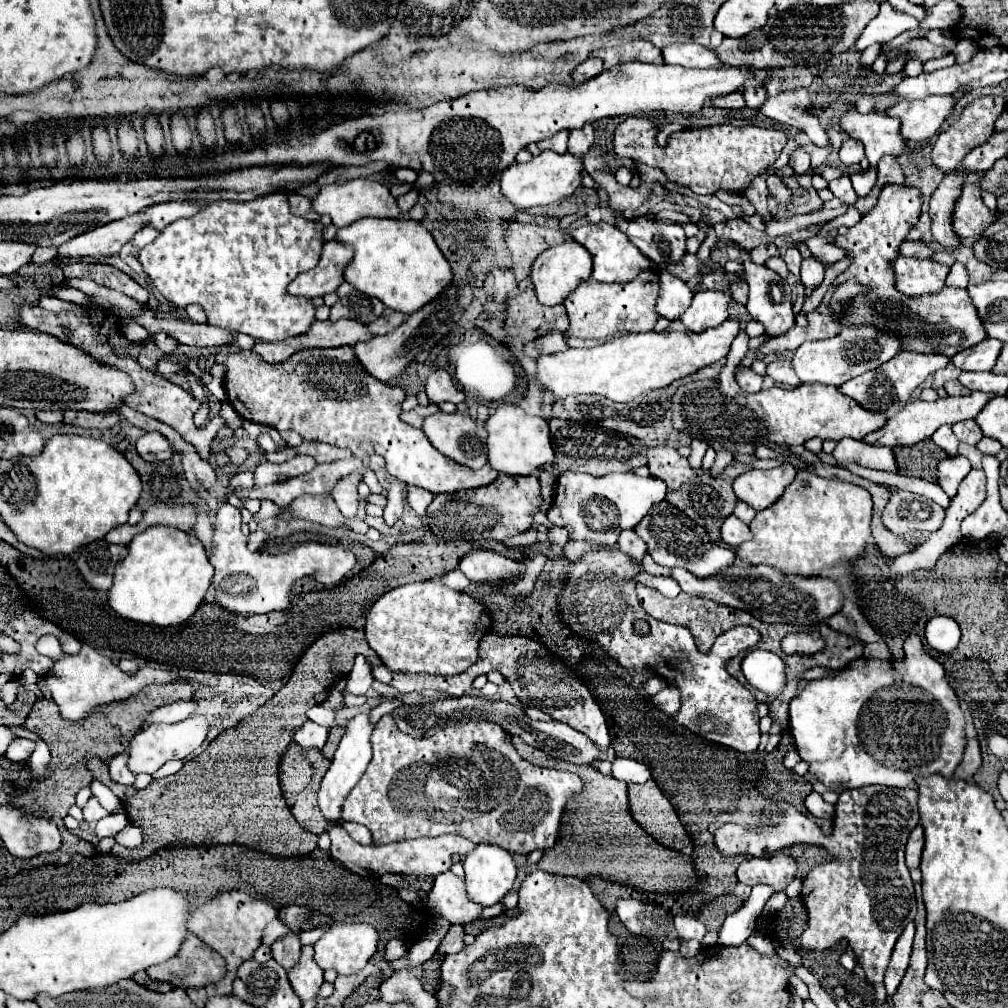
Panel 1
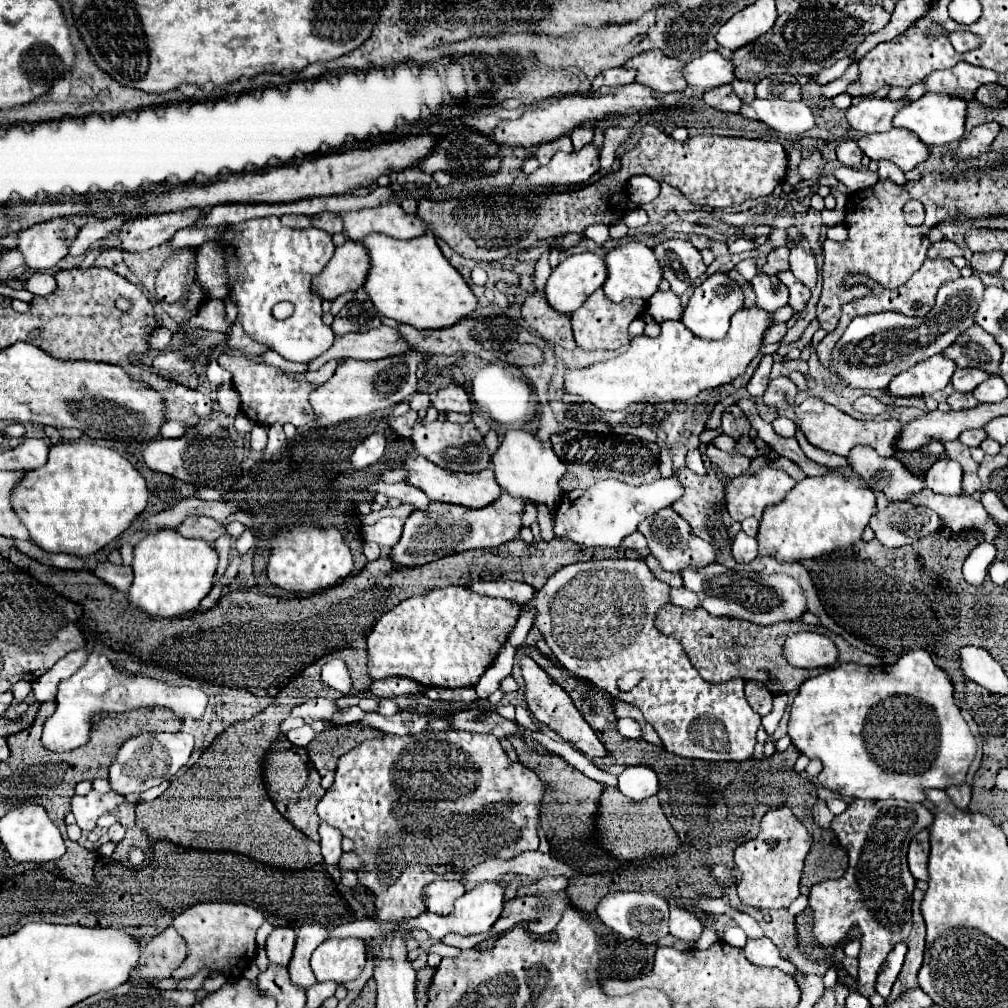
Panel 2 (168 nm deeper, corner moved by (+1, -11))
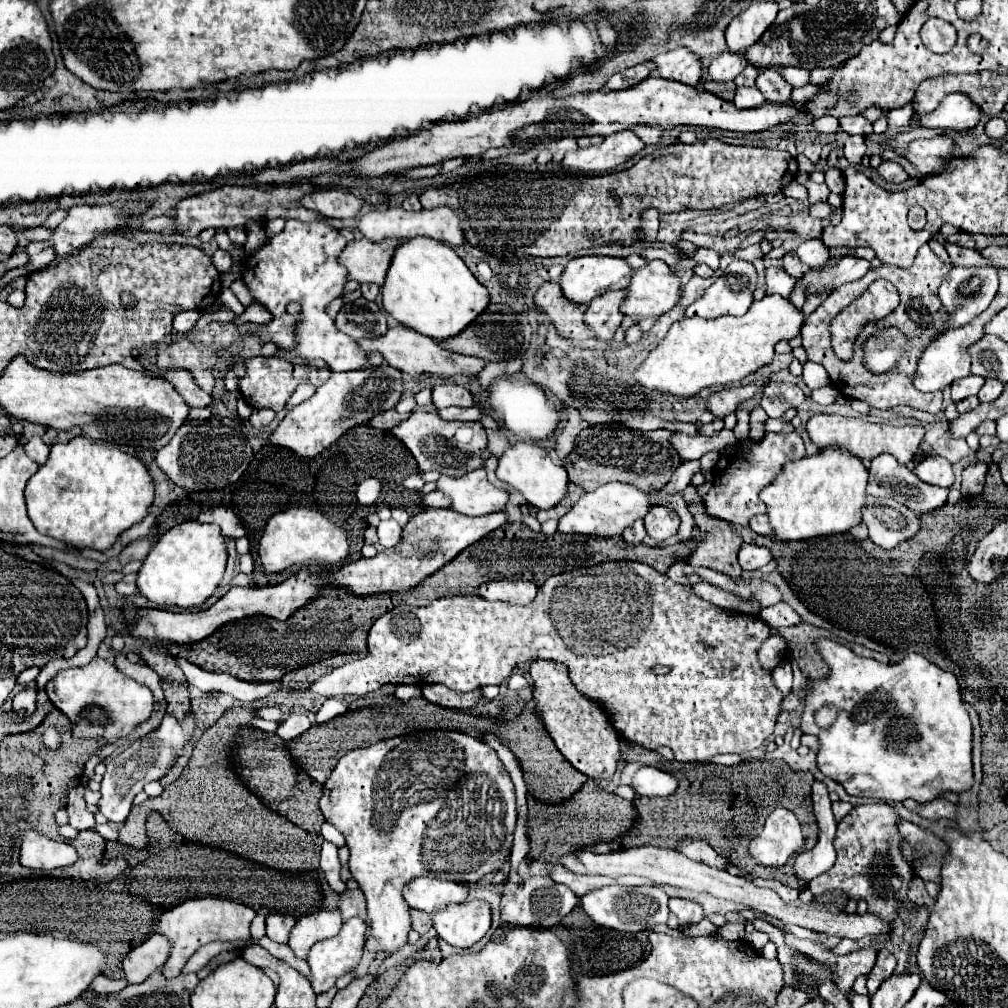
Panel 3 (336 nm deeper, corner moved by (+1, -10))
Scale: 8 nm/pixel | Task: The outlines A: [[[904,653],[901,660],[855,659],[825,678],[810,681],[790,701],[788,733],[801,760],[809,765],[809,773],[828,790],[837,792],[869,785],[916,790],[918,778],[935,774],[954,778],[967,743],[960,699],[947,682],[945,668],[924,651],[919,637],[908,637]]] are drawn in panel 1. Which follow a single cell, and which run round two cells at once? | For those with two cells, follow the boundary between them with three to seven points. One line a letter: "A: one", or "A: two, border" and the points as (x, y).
A: one

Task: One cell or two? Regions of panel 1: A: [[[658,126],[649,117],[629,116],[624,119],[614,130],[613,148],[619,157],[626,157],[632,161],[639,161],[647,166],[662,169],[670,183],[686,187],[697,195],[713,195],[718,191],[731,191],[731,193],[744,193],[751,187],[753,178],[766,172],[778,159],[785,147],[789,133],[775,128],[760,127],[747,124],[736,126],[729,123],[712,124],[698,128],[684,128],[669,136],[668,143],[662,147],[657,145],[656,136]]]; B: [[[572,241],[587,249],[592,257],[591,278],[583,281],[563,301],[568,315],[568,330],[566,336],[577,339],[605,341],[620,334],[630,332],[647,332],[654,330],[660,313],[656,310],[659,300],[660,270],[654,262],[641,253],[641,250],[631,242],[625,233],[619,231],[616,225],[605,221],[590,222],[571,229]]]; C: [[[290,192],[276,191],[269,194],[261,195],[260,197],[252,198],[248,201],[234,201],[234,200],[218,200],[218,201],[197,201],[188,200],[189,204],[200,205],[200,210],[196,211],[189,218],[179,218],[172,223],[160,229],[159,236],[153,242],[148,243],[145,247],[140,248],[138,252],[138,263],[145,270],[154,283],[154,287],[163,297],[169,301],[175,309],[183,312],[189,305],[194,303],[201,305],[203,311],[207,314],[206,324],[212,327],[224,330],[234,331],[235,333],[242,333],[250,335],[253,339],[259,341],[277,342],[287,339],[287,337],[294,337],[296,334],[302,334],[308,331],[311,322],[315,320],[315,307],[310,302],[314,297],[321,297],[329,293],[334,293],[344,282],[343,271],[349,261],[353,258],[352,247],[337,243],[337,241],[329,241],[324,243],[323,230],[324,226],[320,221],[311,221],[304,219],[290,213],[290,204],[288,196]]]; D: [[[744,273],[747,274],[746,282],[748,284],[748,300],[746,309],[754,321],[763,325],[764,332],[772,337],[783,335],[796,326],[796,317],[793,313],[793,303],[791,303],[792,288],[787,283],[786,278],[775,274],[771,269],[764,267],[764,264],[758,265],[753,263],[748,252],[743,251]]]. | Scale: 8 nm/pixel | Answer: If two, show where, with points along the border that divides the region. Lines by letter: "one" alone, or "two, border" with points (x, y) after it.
A: one
B: two, border (656, 266), (644, 268), (630, 279), (623, 281), (602, 282), (591, 278)
C: two, border (324, 243), (316, 264), (303, 270), (286, 288), (291, 295), (303, 296), (310, 300)
D: one

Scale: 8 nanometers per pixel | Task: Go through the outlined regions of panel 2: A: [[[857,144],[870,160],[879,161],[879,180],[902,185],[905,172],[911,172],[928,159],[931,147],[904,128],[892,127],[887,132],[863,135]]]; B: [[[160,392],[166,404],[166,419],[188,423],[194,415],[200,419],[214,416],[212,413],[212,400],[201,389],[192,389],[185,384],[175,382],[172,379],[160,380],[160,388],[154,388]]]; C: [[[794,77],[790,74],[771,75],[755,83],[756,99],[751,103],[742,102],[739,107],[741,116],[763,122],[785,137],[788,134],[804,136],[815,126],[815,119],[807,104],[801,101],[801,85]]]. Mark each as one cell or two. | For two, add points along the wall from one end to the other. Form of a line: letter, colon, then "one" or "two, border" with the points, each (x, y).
A: two, border (879, 161), (888, 159), (904, 172)
B: one
C: two, border (756, 98), (781, 97), (786, 100), (800, 101)

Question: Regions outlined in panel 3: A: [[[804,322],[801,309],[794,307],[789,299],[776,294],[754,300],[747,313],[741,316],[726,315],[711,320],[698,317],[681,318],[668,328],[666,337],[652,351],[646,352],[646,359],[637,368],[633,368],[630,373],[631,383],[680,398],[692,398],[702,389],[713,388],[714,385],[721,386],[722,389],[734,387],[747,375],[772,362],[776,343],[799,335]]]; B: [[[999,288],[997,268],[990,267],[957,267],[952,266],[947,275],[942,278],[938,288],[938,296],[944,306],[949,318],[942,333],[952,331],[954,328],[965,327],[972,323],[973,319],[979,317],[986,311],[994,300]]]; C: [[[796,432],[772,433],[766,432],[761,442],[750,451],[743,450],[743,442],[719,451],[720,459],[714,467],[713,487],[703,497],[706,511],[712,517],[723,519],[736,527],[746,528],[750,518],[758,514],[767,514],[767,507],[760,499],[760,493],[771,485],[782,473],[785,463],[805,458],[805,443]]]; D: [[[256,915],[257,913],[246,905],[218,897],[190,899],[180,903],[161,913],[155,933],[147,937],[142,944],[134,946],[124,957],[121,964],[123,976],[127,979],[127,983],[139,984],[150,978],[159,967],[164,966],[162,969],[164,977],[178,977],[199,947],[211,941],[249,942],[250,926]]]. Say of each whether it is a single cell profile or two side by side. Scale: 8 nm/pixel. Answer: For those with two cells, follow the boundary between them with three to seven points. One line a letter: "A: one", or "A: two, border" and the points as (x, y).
A: one
B: one
C: one
D: two, border (155, 931), (163, 934), (170, 942), (169, 955), (163, 965)

